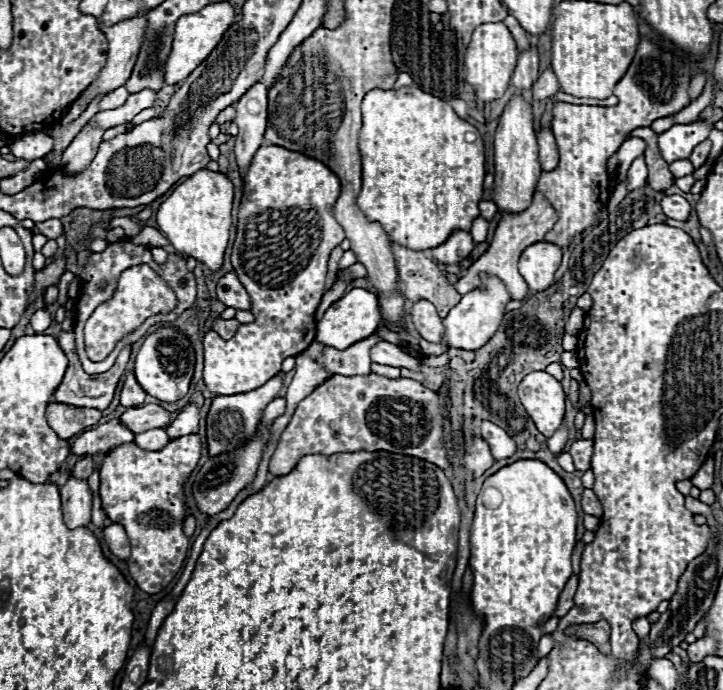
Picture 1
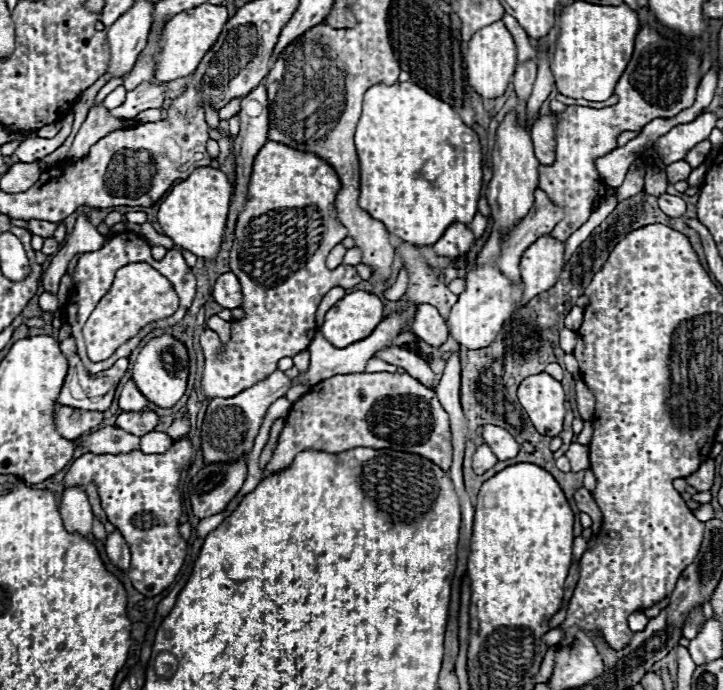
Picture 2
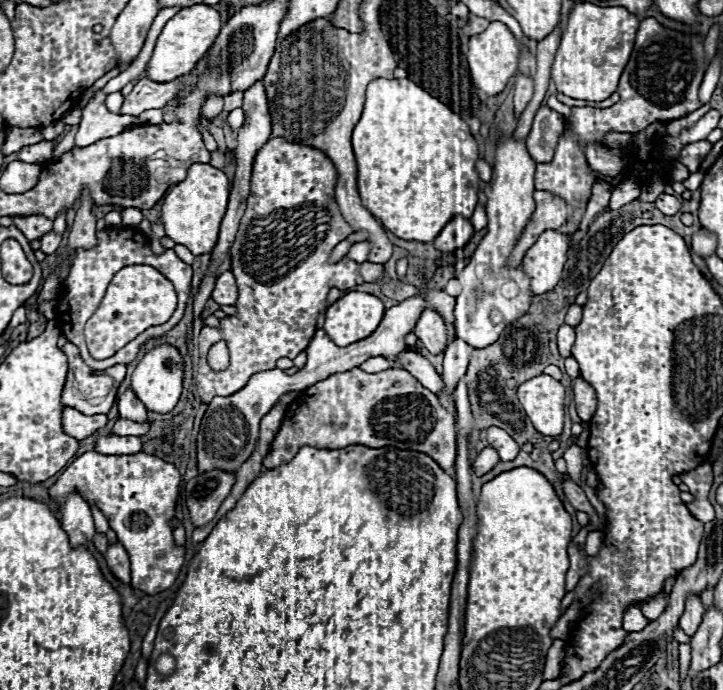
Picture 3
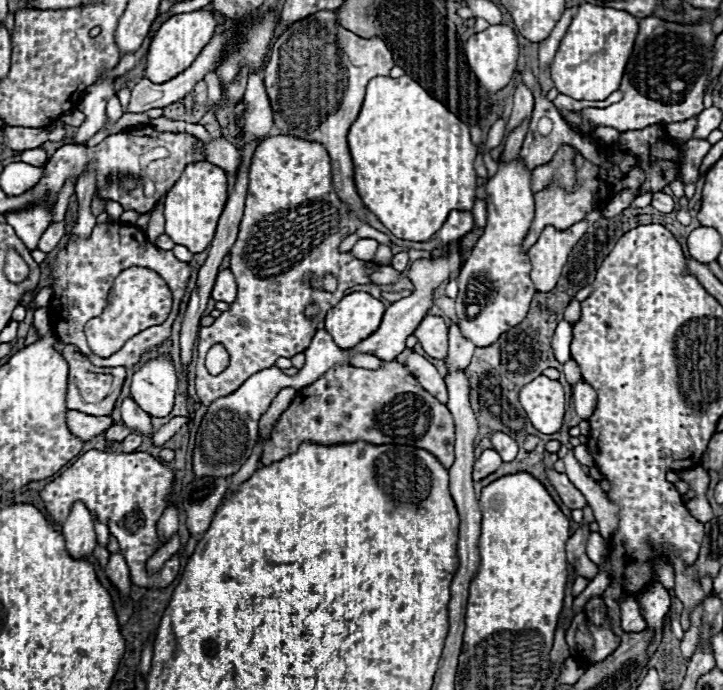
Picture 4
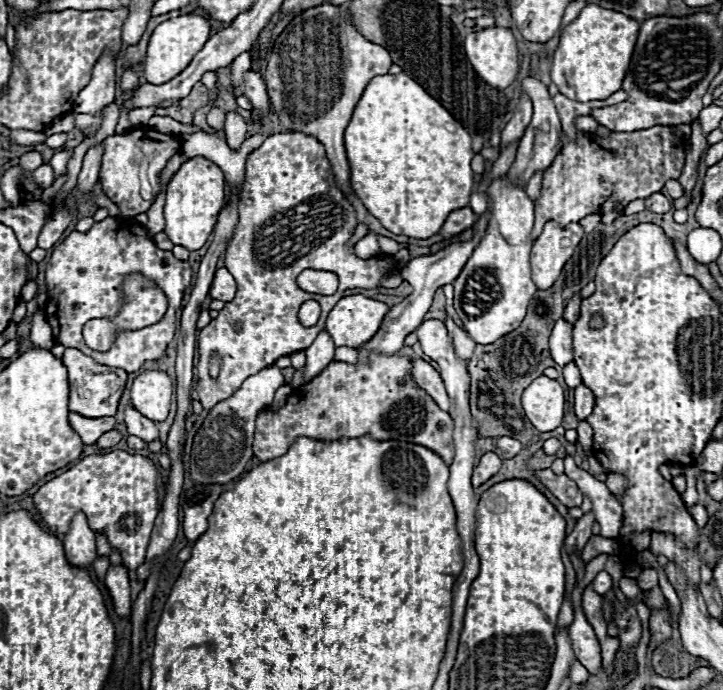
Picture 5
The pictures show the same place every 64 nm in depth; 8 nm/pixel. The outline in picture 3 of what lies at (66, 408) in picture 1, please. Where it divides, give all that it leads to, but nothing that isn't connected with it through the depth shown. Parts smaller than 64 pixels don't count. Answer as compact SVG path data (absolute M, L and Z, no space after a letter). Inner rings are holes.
M64 408L64 412L62 412L64 432L78 440L92 436L94 432L104 428L106 422L108 422L106 416L84 416L82 412L76 412L74 408Z

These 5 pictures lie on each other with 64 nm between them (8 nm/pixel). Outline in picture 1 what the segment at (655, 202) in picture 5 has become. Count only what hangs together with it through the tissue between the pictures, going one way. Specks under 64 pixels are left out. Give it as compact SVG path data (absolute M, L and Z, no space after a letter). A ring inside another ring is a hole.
M674 194L674 196L664 196L660 204L662 204L664 214L666 214L668 218L672 218L672 220L684 222L684 220L688 218L688 214L690 214L690 204L688 204L682 196L678 196L678 194Z

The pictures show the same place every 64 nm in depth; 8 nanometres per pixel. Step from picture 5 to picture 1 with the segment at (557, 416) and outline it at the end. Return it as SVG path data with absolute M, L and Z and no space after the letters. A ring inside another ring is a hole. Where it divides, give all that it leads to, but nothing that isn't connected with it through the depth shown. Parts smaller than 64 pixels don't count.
M542 370L528 374L522 380L522 386L518 386L518 396L544 436L552 436L560 428L564 420L566 394L554 376Z

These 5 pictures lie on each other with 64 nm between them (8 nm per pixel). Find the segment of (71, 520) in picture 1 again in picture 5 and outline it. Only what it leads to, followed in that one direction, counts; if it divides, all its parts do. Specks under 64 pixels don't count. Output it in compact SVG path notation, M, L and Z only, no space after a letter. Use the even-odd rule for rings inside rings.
M76 514L70 530L64 534L64 552L74 568L90 568L96 560L96 534L88 528L84 514Z

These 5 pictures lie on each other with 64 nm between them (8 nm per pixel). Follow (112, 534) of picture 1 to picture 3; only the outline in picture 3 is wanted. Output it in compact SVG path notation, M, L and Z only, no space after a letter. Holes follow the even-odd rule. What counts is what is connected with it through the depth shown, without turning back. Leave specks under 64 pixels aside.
M116 542L114 546L108 546L106 552L106 562L110 572L122 582L122 584L130 584L130 562L128 562L128 554L122 548L120 542Z

